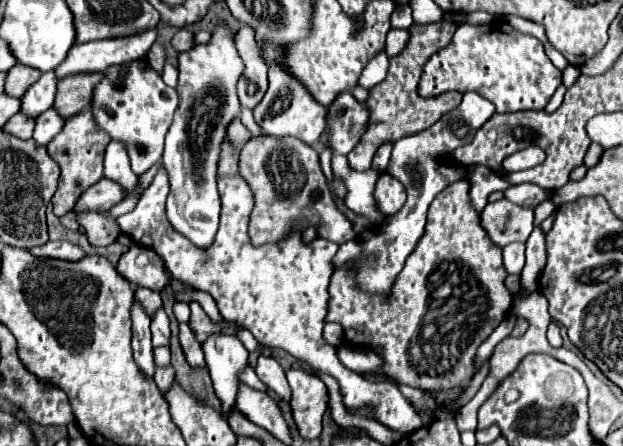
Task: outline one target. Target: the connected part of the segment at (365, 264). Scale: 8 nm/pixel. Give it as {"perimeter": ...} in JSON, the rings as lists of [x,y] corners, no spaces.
{"perimeter":[[[474,91],[464,93],[462,105],[464,105],[462,111],[454,109],[454,111],[446,113],[444,117],[440,117],[432,127],[428,127],[416,135],[408,135],[394,143],[388,173],[406,187],[406,193],[408,193],[406,205],[402,207],[402,211],[398,215],[388,217],[382,223],[382,227],[378,227],[380,233],[374,233],[370,239],[366,239],[362,243],[354,241],[354,239],[348,243],[342,243],[338,249],[338,255],[332,259],[334,269],[342,269],[344,265],[356,267],[354,277],[356,277],[356,285],[360,291],[370,293],[370,295],[390,297],[392,285],[394,285],[398,273],[402,271],[406,257],[412,253],[416,241],[422,237],[422,231],[426,225],[426,211],[428,211],[432,199],[448,185],[462,179],[462,175],[464,175],[462,165],[454,165],[454,163],[442,165],[442,161],[450,155],[450,151],[470,143],[474,133],[478,131],[478,127],[482,127],[482,123],[486,123],[494,115],[494,105]]]}

